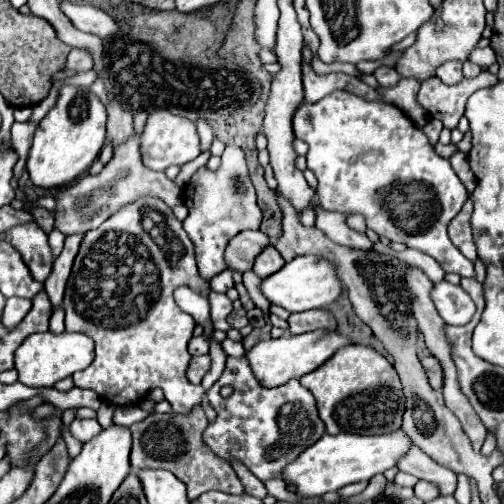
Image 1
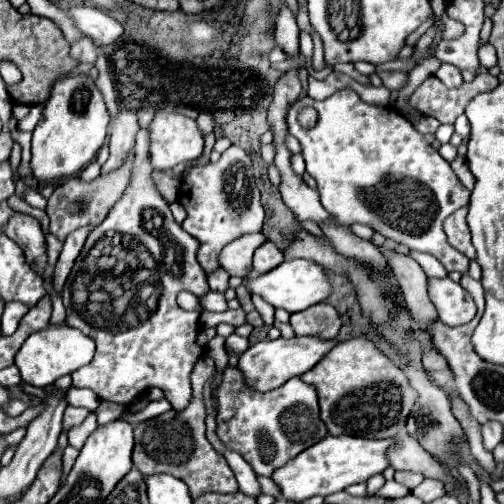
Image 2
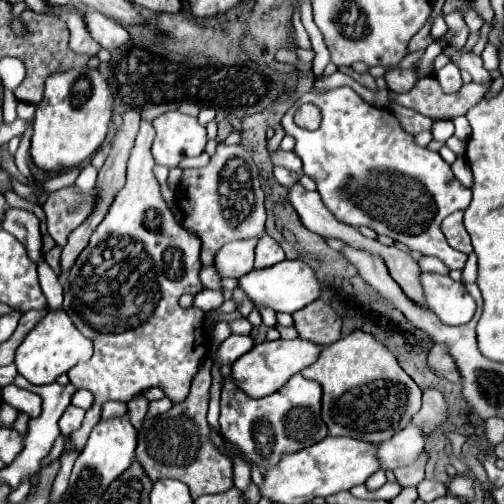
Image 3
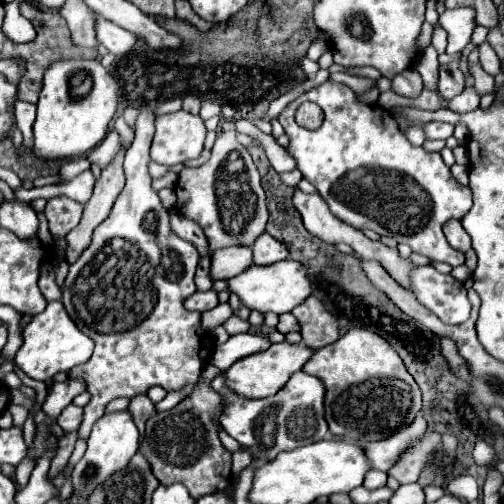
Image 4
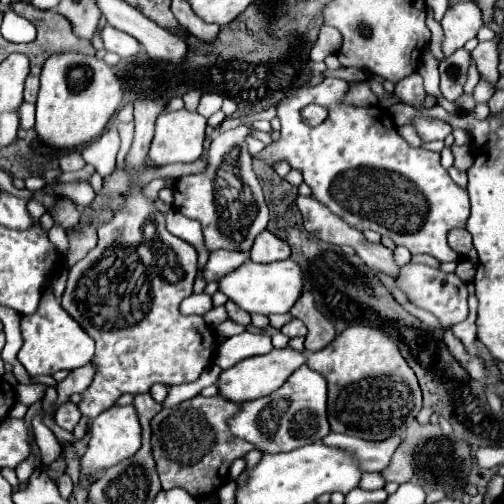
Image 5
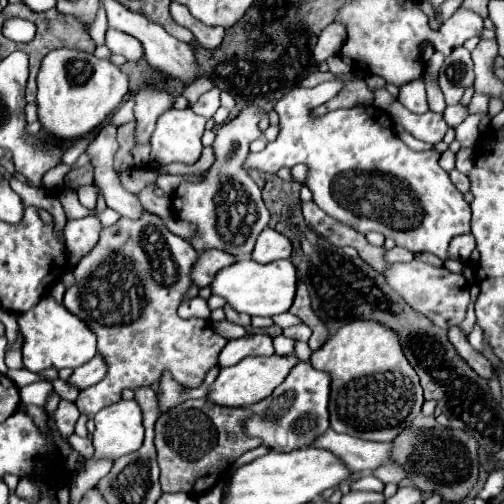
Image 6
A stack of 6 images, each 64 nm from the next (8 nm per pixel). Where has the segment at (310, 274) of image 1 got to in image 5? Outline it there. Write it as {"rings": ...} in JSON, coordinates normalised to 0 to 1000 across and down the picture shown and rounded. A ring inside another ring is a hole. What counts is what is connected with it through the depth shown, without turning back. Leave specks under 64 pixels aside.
{"rings":[[[575,512],[536,524],[504,524],[500,516],[488,516],[472,536],[437,552],[433,575],[496,623],[567,623],[599,583],[599,540],[595,528]]]}

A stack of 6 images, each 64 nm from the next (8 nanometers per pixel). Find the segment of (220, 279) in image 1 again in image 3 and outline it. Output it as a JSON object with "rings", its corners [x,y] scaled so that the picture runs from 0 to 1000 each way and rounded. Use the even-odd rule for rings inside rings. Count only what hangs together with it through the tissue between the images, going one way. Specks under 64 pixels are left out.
{"rings":[[[401,528],[397,532],[397,560],[405,563],[405,571],[437,571],[437,548],[429,548],[429,532],[425,528]]]}

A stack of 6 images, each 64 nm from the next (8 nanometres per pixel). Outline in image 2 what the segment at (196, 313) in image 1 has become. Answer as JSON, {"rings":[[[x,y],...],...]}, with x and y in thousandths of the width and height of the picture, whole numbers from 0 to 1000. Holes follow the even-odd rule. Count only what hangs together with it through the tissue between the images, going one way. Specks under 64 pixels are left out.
{"rings":[[[357,579],[353,583],[353,607],[365,611],[365,615],[401,615],[393,591],[385,583],[377,583],[377,579]]]}

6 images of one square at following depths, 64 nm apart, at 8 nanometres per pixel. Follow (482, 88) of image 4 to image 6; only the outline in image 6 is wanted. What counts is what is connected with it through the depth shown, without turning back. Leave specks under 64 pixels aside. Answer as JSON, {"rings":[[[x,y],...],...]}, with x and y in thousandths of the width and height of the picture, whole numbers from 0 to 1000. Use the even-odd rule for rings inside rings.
{"rings":[[[940,187],[933,210],[929,210],[929,226],[964,226],[968,222],[968,190],[960,187]]]}

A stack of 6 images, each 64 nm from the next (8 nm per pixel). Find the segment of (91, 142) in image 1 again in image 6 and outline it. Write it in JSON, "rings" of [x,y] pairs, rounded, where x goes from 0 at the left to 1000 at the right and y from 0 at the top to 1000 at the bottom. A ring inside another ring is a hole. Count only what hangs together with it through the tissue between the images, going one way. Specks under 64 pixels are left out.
{"rings":[[[111,95],[87,111],[75,143],[75,238],[103,270],[159,274],[202,250],[250,183],[254,147],[218,119],[198,119],[151,95]]]}

